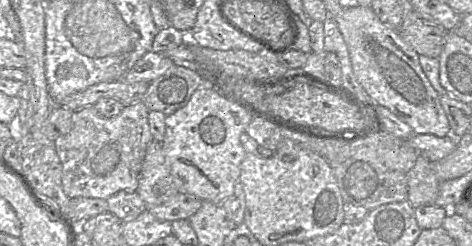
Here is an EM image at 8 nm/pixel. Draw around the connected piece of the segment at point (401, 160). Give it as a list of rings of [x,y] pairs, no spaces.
[[[380,130],[365,138],[345,143],[335,159],[328,162],[336,178],[343,205],[349,203],[370,211],[407,199],[409,172],[418,156],[407,139]]]

